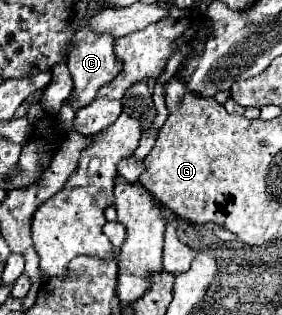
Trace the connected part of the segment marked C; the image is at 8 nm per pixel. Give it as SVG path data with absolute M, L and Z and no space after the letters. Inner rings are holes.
M89 18L81 24L79 32L75 34L75 46L69 54L69 60L67 60L67 66L69 66L69 72L71 72L71 78L73 78L73 92L77 96L77 100L73 100L73 108L81 108L85 104L89 104L97 90L111 82L119 72L121 72L121 60L117 60L115 56L115 50L113 50L113 42L115 42L115 36L109 36L109 34L97 34L93 32L93 28L89 28Z

